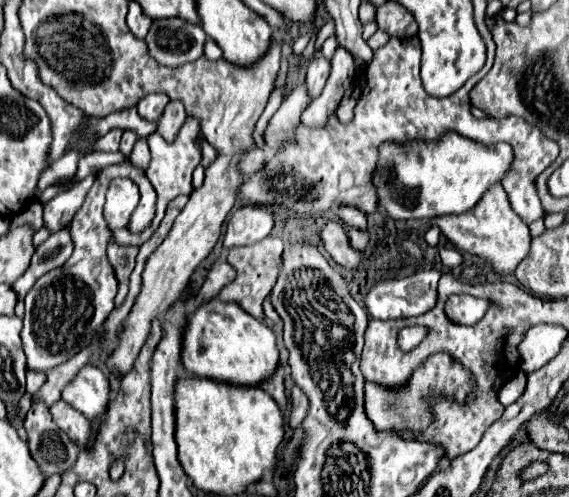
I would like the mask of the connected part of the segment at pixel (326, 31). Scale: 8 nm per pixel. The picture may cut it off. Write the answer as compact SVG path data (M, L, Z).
M331 20L327 22L319 31L316 40L315 40L315 50L318 50L321 48L323 42L325 39L328 37L332 36L335 34L335 24L334 21Z

